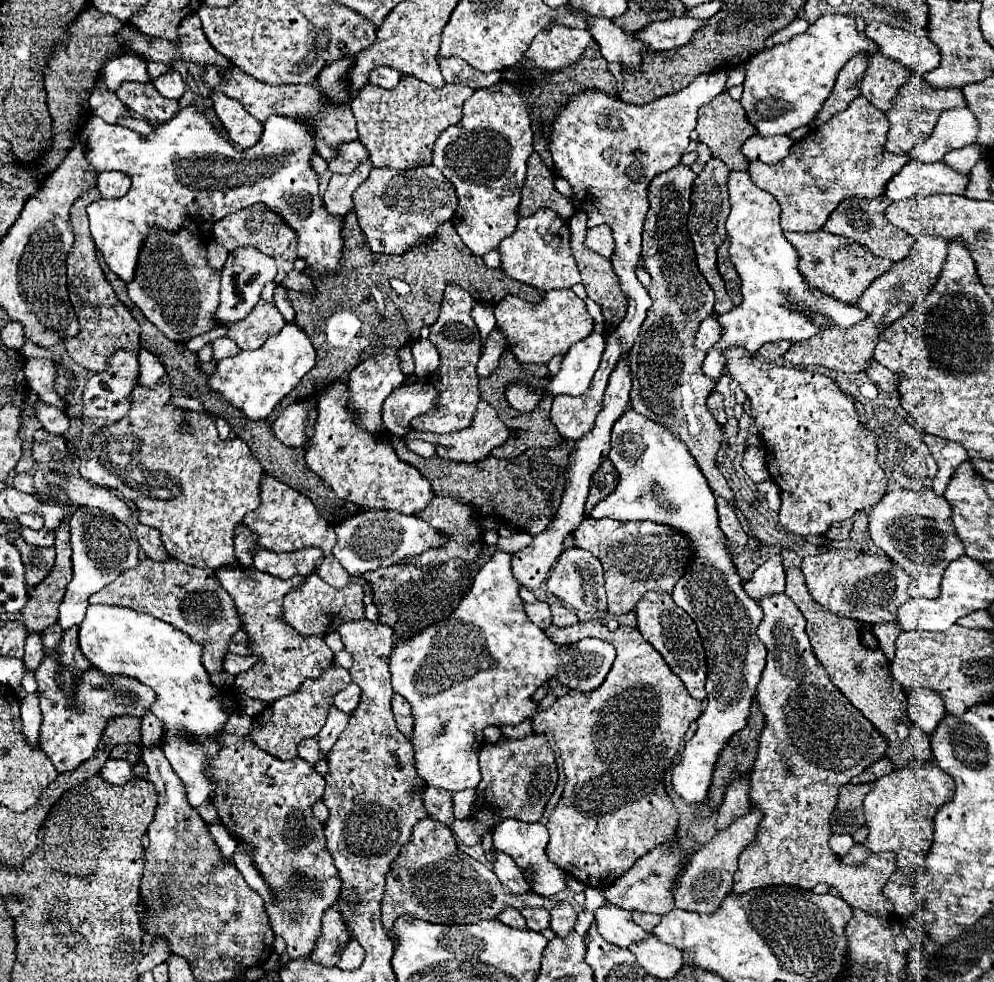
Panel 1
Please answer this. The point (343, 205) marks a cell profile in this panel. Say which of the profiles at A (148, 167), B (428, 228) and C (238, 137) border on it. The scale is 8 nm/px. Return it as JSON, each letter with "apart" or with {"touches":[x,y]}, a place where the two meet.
{"A":{"touches":[328,210]},"B":{"touches":[358,186]},"C":"apart"}

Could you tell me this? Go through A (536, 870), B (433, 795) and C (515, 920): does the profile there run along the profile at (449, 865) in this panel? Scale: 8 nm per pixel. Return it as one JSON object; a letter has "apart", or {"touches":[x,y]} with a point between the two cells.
{"A":{"touches":[540,894]},"B":{"touches":[438,821]},"C":{"touches":[505,908]}}

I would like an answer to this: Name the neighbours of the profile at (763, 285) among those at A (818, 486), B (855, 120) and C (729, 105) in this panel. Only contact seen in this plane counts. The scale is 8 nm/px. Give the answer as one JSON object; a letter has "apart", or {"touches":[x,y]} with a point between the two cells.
{"A":{"touches":[736,347]},"B":{"touches":[770,195]},"C":{"touches":[739,170]}}

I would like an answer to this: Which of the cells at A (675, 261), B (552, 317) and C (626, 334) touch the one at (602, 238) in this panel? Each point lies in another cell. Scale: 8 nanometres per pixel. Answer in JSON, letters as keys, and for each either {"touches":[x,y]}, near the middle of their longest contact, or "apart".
{"A":"apart","B":"apart","C":{"touches":[612,235]}}

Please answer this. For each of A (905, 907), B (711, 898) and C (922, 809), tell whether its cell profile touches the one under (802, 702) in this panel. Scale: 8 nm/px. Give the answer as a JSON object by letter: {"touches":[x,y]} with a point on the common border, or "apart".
{"A":{"touches":[885,895]},"B":{"touches":[746,844]},"C":{"touches":[886,851]}}

